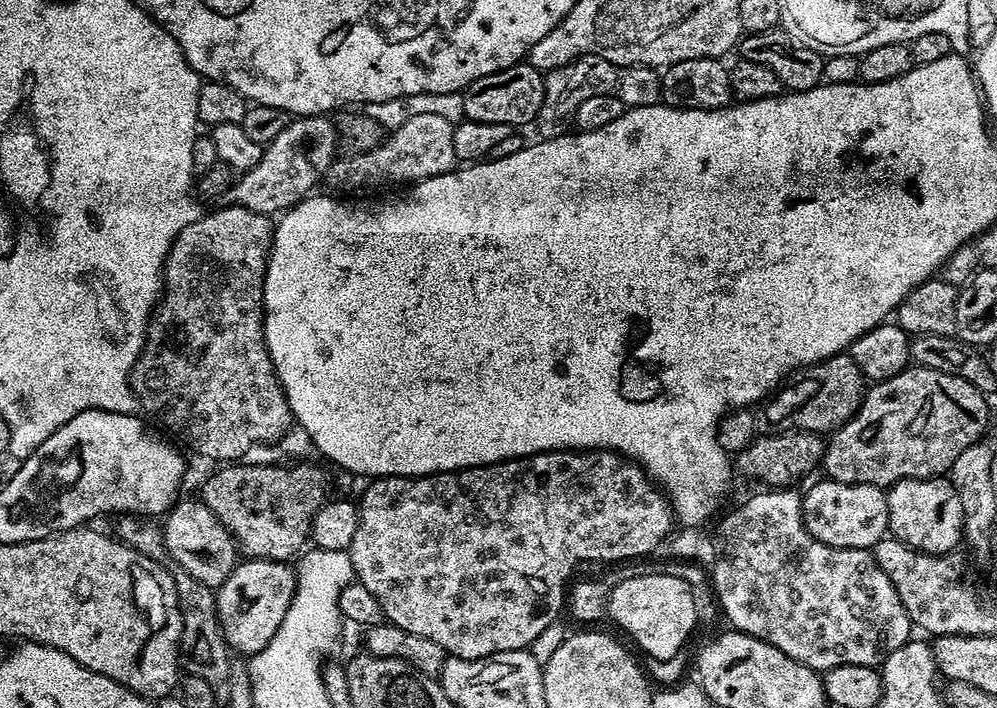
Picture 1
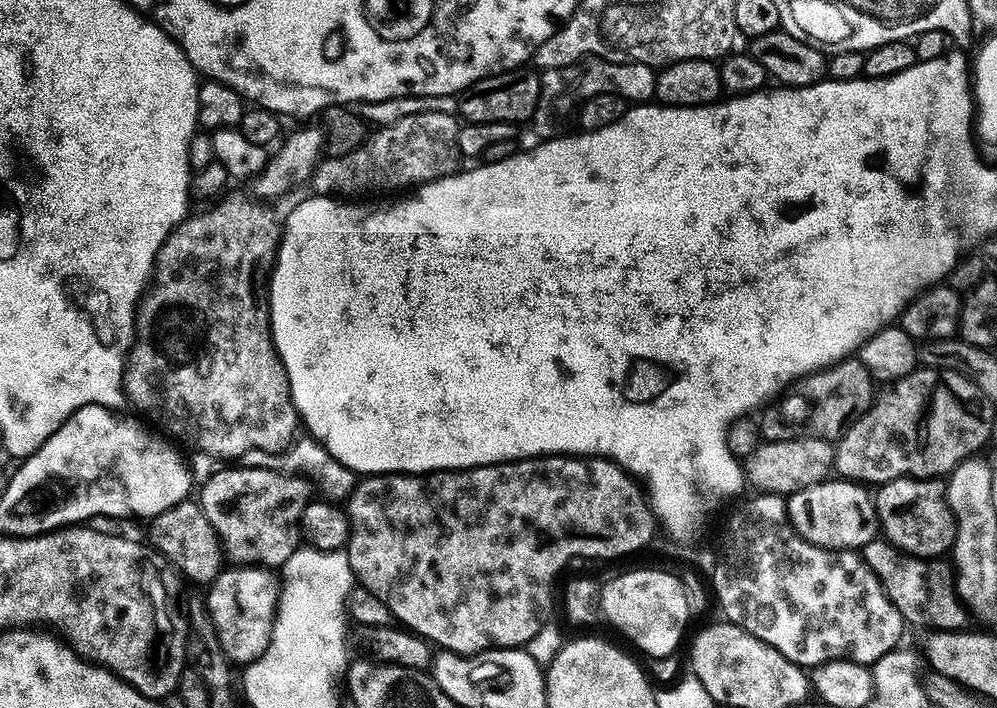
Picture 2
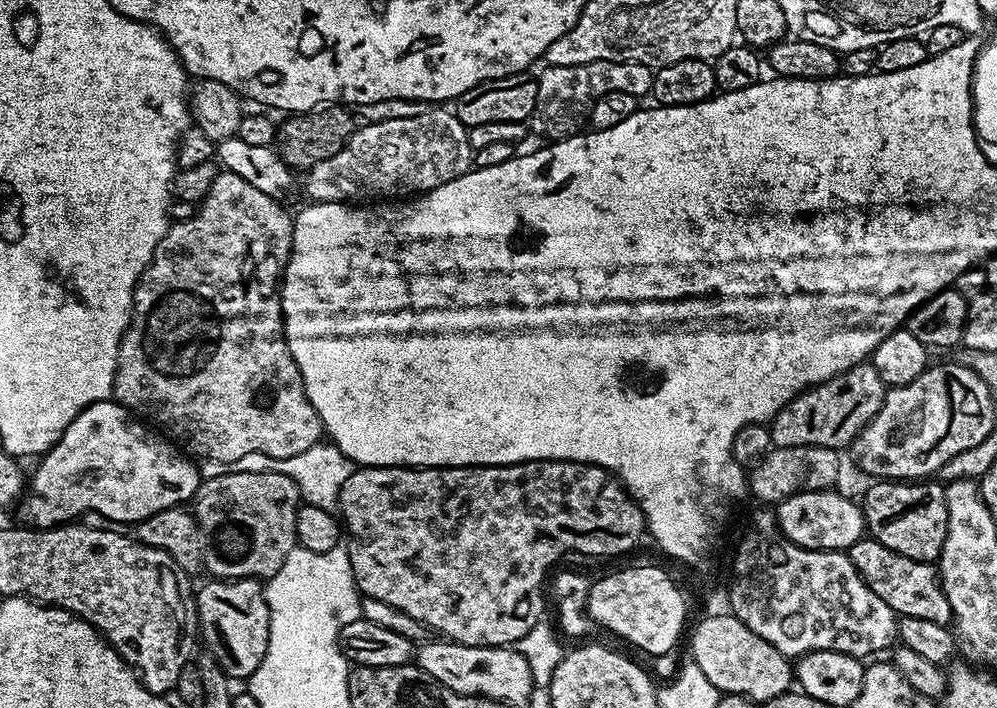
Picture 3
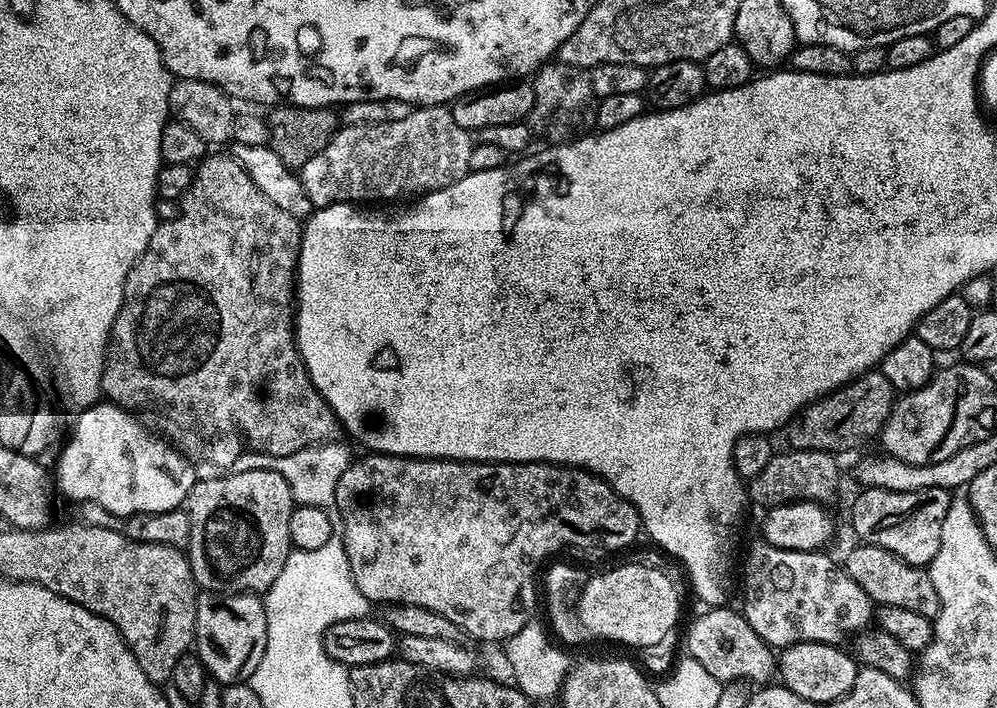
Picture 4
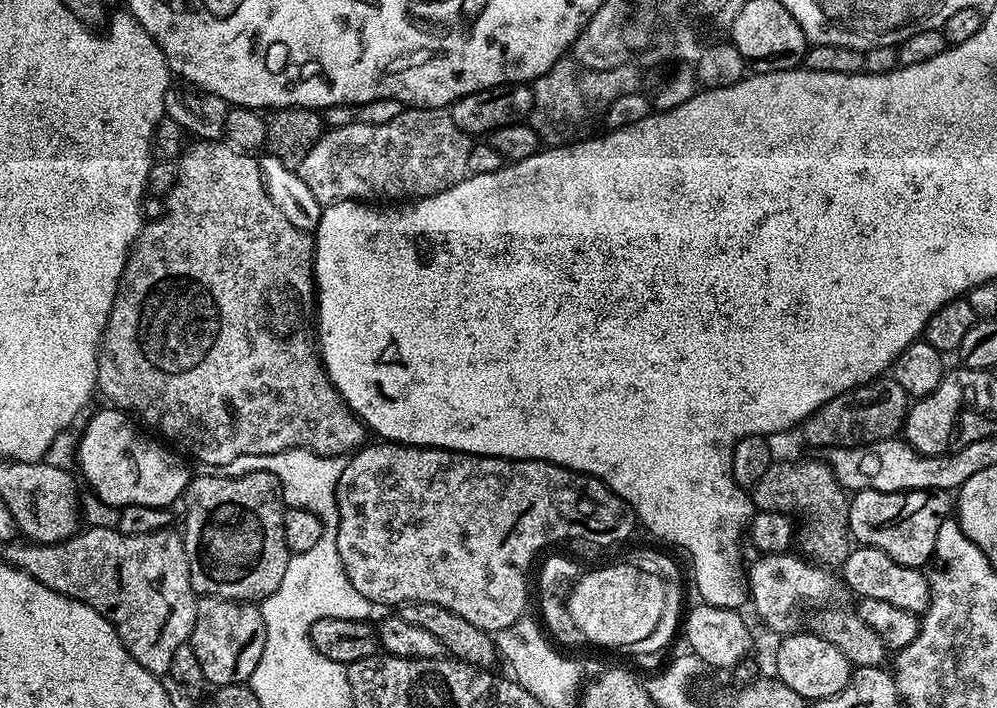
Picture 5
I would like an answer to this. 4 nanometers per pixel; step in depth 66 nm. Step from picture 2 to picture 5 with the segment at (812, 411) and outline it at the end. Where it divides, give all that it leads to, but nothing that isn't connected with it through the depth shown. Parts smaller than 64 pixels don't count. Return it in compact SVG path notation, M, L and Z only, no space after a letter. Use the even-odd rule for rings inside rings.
M877 378L830 398L830 402L805 418L802 425L804 440L821 450L833 446L857 448L863 444L877 444L879 440L890 440L903 429L909 407L910 397L898 382L891 378Z

